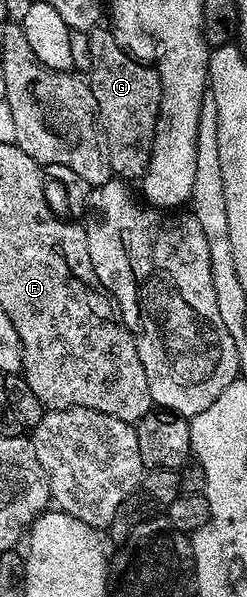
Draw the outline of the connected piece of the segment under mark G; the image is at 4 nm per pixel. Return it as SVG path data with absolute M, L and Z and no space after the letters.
M97 27L88 33L91 68L86 80L92 86L92 98L96 101L98 129L106 142L106 164L120 179L143 178L148 170L148 156L152 153L152 132L156 129L156 116L160 110L160 80L155 68L133 59L116 44L109 30Z

